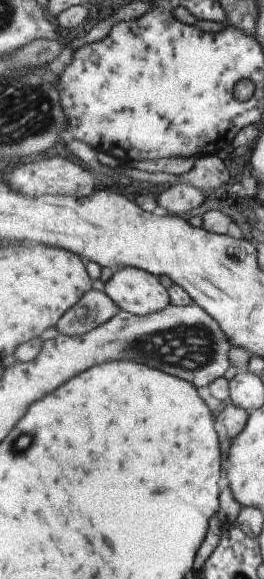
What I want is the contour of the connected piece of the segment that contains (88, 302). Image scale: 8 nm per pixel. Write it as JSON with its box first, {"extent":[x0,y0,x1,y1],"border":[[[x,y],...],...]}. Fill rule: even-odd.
{"extent":[55,289,120,335],"border":[[[92,289],[55,327],[62,335],[83,335],[112,320],[120,311],[120,304],[107,291]]]}

